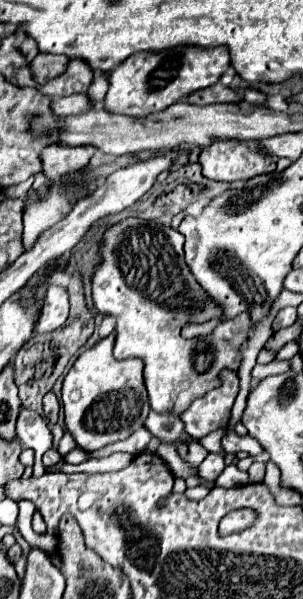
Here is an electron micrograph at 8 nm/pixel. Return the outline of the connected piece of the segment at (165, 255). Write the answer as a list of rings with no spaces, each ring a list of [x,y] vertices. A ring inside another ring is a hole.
[[[126,218],[120,224],[112,226],[104,242],[100,246],[102,254],[102,264],[98,266],[92,282],[92,298],[100,314],[108,314],[116,318],[116,346],[114,346],[114,356],[118,360],[122,358],[142,358],[144,362],[144,384],[148,390],[150,406],[156,412],[164,412],[164,408],[188,408],[196,396],[202,396],[210,388],[220,386],[220,372],[222,370],[234,370],[238,372],[242,360],[236,358],[236,350],[246,342],[246,332],[250,324],[250,316],[242,318],[242,332],[240,340],[234,340],[234,332],[230,332],[230,326],[234,320],[220,320],[216,330],[212,332],[212,338],[204,340],[186,340],[180,336],[182,326],[186,324],[202,324],[212,318],[222,318],[220,306],[198,286],[196,278],[192,276],[190,268],[184,262],[184,236],[178,230],[172,230],[170,226],[160,226],[154,222],[146,222],[140,218]],[[210,354],[208,362],[202,362],[200,356],[206,358]]]

